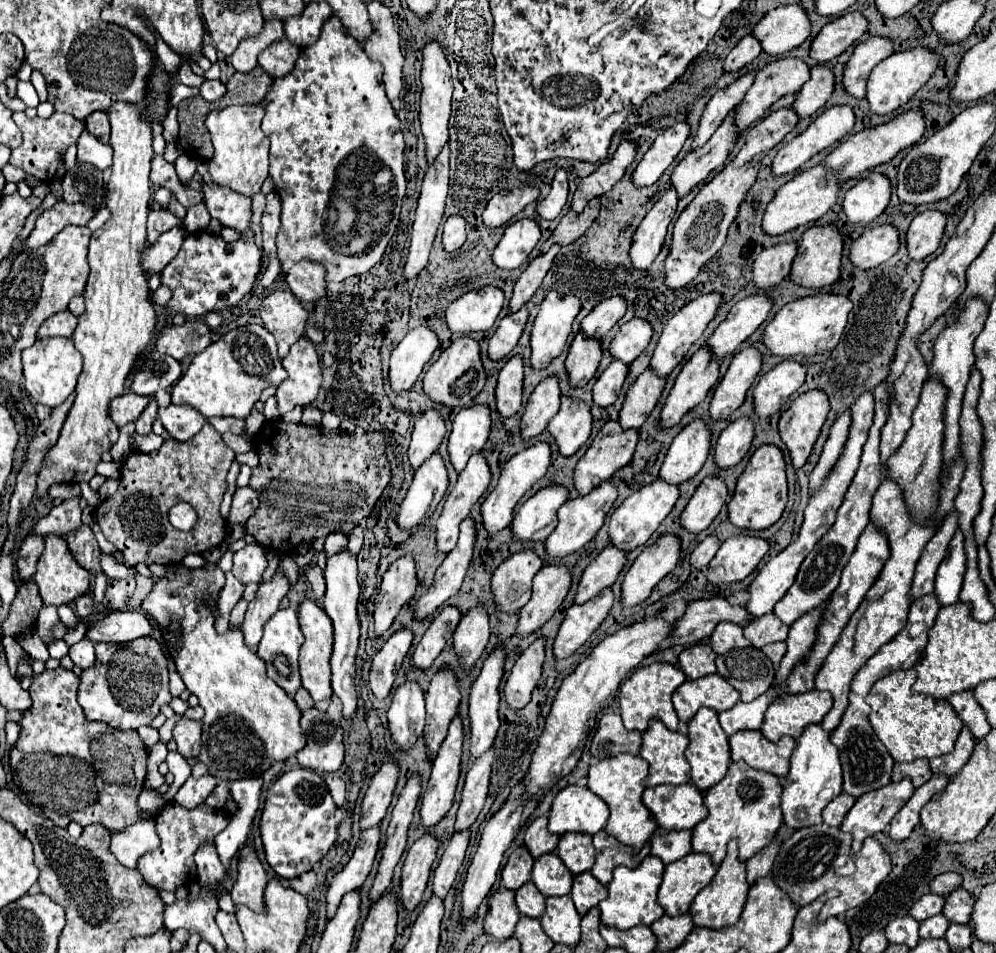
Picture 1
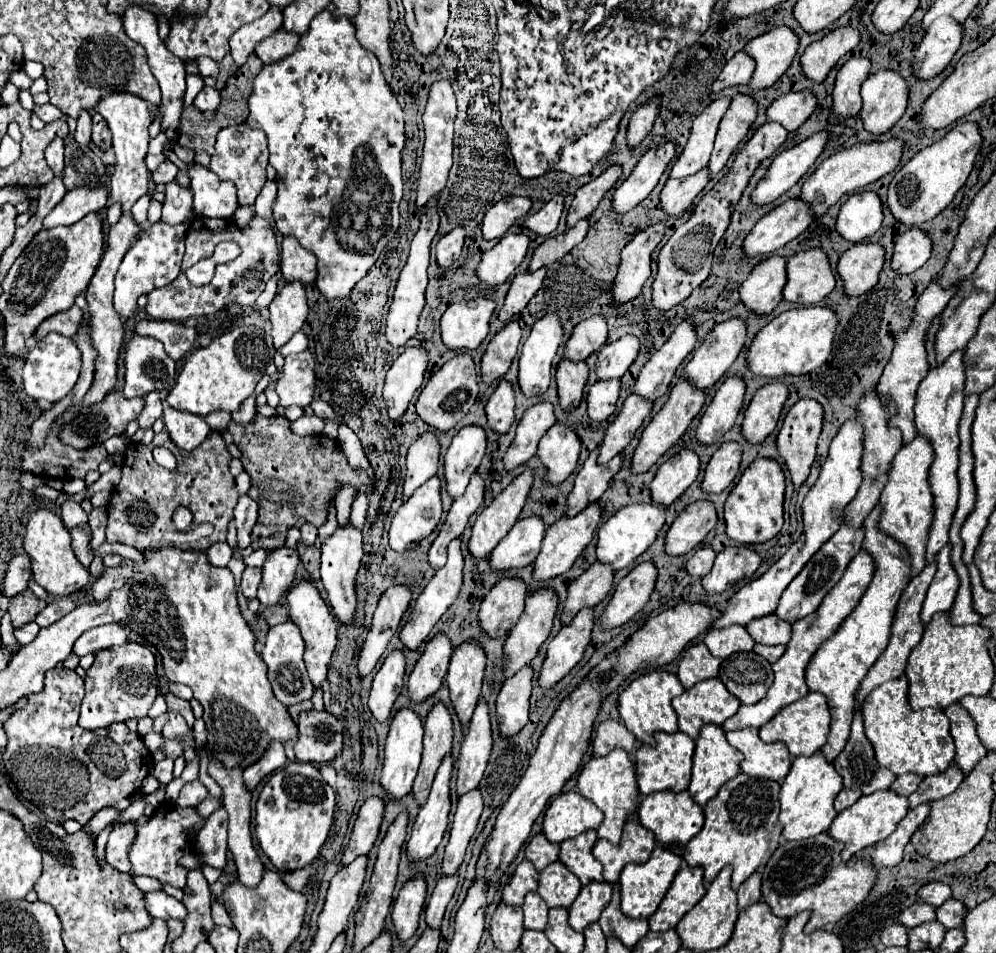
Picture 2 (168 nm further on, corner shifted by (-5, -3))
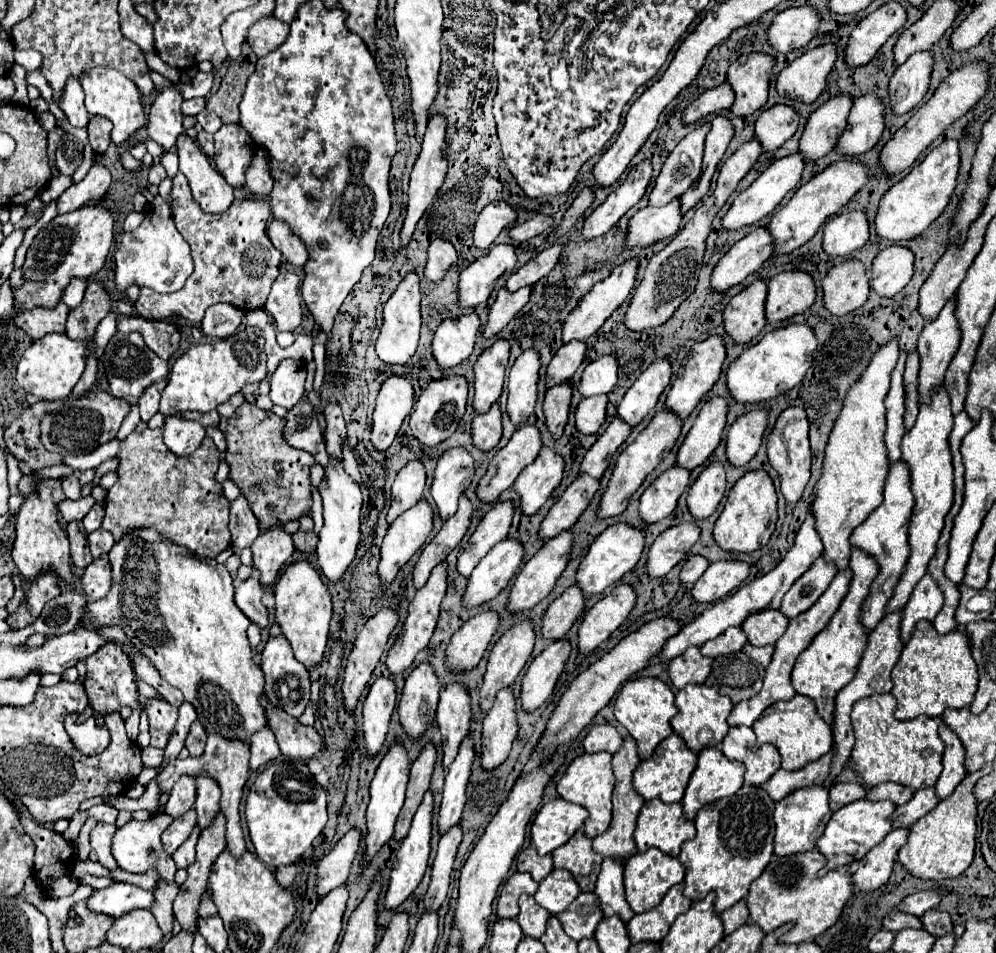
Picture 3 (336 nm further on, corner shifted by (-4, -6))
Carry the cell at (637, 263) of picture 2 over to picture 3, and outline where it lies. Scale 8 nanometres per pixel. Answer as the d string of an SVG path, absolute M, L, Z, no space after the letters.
M627 260L625 264L613 268L613 272L605 280L597 282L579 300L579 304L571 310L571 314L565 318L565 322L563 322L563 336L561 336L563 344L567 344L571 340L587 340L589 336L593 336L603 326L603 322L625 302L625 298L633 290L633 286L635 286L635 272L637 272L637 260Z

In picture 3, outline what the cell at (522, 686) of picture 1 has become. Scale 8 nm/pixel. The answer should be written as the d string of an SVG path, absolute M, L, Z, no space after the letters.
M511 688L497 694L493 708L483 720L483 740L481 740L481 768L493 770L503 764L509 756L511 744L517 736L515 718L515 698Z

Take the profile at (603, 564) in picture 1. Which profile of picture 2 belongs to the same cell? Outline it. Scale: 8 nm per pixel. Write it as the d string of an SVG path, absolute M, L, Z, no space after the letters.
M596 561L576 581L572 581L568 587L568 599L562 611L562 623L568 625L580 609L598 605L610 593L614 575L616 573L612 573L608 565L600 565L600 561Z

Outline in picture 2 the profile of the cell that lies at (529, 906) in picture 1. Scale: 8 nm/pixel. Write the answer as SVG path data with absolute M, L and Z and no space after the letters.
M528 893L524 901L524 927L526 929L544 929L548 921L548 905L538 893Z

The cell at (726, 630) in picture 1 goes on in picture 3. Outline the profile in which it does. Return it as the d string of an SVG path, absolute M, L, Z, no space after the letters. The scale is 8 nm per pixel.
M727 628L723 634L719 634L717 638L705 642L699 650L703 656L709 658L717 658L721 654L731 654L731 652L739 652L743 646L747 644L747 636L741 628Z

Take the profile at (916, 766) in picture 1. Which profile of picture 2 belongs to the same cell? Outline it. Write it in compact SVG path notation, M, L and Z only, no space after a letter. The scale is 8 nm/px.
M906 773L904 777L896 777L896 781L890 785L890 789L892 791L896 791L896 793L900 793L900 795L912 795L916 789L918 789L918 785L920 785L920 781L922 781L924 777L916 777L914 773Z

